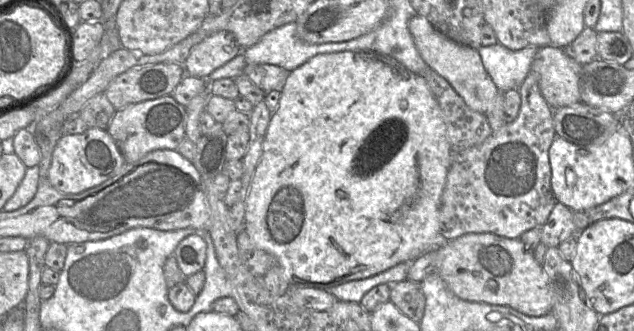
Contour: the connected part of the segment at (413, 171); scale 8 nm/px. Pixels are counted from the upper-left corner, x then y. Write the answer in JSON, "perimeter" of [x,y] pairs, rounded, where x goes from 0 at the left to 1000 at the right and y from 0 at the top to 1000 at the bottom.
{"perimeter":[[[541,154],[514,163],[502,163],[467,208],[456,218],[448,263],[442,281],[440,311],[435,335],[429,344],[420,408],[413,438],[413,468],[404,502],[401,532],[396,550],[396,568],[388,601],[385,695],[391,707],[394,725],[404,746],[413,752],[435,776],[445,804],[451,831],[456,867],[486,867],[509,876],[535,858],[554,849],[580,840],[599,822],[604,822],[632,792],[650,792],[664,767],[683,755],[696,734],[694,725],[694,619],[697,589],[705,550],[705,535],[711,505],[713,450],[705,417],[705,390],[699,360],[692,317],[681,287],[670,239],[661,224],[655,224],[639,205],[615,169],[598,163],[588,154]]]}

